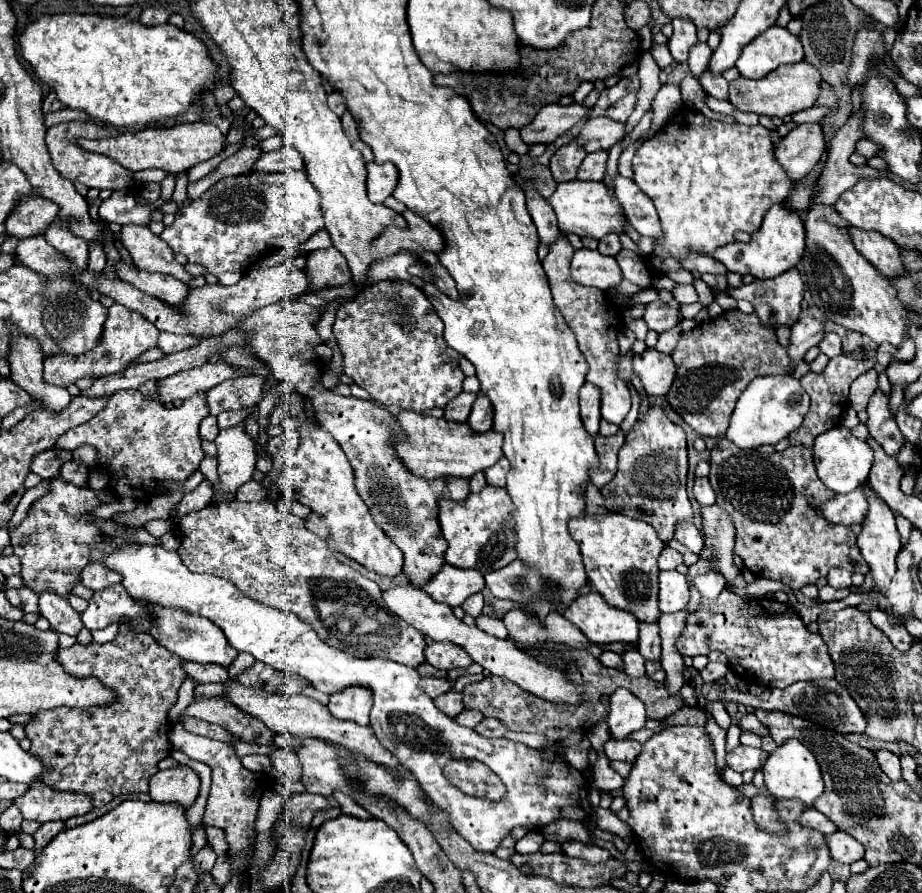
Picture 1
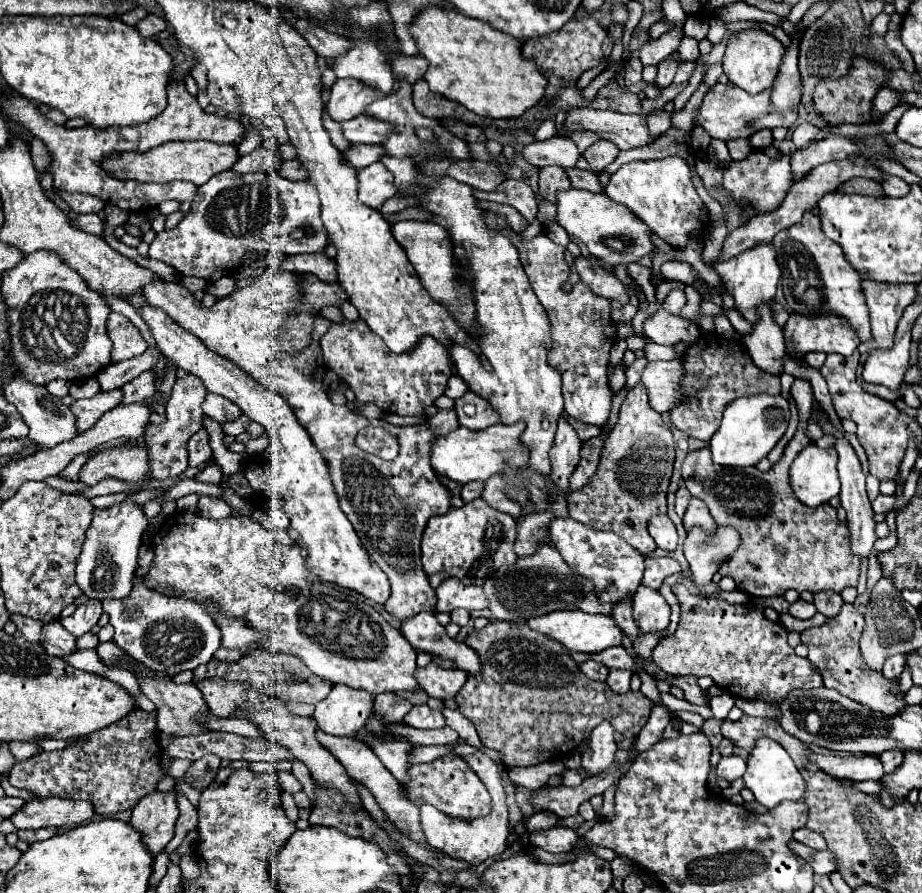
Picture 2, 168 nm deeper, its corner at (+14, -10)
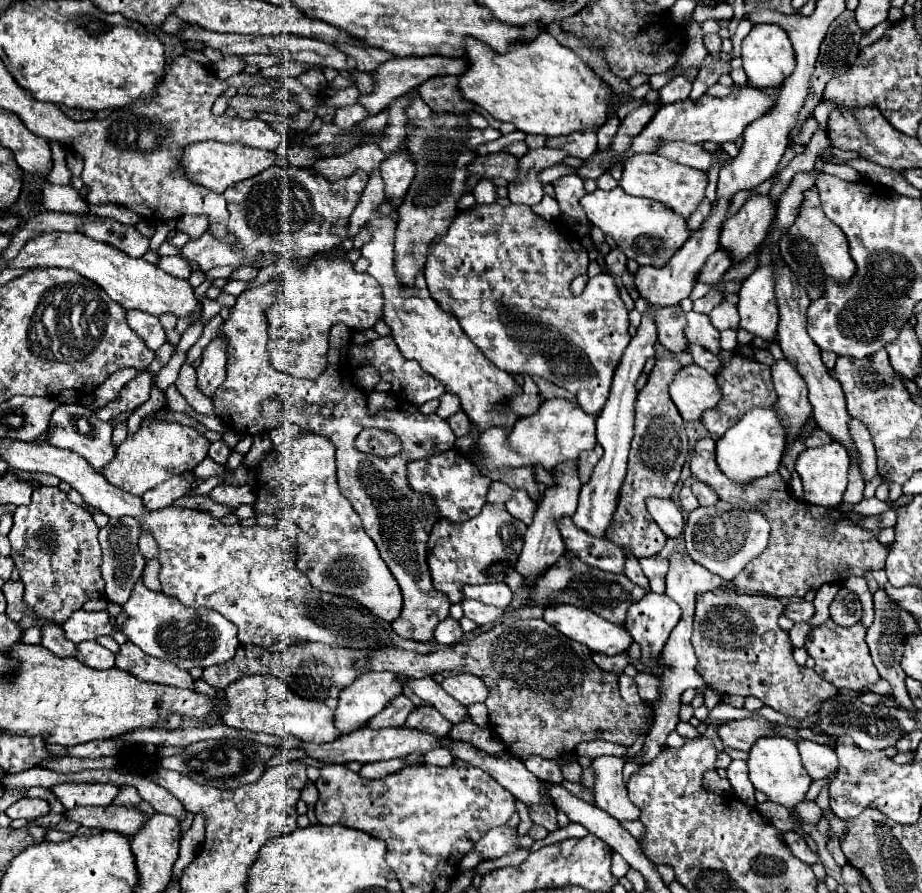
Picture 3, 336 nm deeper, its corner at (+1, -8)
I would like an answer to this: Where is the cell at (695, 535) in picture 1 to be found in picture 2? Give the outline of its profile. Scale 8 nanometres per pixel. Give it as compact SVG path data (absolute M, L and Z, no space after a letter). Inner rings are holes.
M652 515L648 521L648 533L654 537L656 545L666 551L674 551L678 545L678 533L668 515Z

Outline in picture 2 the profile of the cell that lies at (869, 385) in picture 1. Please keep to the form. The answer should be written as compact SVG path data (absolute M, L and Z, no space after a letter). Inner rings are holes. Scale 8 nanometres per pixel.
M863 382L862 389L864 389L864 391L866 392L875 394L891 402L894 402L898 399L902 399L902 396L900 395L898 390L891 390L891 389L888 389L887 387L884 387L883 385Z

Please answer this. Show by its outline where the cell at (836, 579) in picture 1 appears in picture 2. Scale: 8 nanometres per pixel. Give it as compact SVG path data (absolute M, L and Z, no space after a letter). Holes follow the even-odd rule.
M822 591L814 595L814 605L818 609L818 613L822 613L824 617L836 617L840 613L840 607L844 605L840 593L834 591Z

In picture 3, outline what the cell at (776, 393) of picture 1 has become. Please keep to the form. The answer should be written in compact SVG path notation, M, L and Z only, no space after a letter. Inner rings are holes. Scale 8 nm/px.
M755 407L745 413L719 441L717 441L717 463L719 469L733 481L753 481L757 477L765 477L781 465L781 457L785 451L785 425L781 425L775 407Z

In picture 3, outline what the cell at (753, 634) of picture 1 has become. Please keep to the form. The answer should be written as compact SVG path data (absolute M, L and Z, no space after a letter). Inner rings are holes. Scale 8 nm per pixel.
M715 589L707 593L699 593L697 611L695 611L695 631L693 631L693 647L697 655L695 671L705 679L705 683L721 693L757 697L765 705L791 715L791 717L807 717L817 711L819 701L833 697L837 693L835 685L823 681L813 669L801 667L793 659L793 645L789 633L777 625L777 615L783 613L783 605L775 597L767 595L739 595L731 589Z

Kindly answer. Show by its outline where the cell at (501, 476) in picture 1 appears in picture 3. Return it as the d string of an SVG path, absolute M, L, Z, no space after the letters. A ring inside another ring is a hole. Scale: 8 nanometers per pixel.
M517 489L517 491L511 495L511 499L507 501L505 507L507 507L507 511L509 511L513 517L521 519L525 525L531 525L533 513L535 513L535 509L537 509L535 501L531 501L531 497L529 497L527 493L523 493L523 489Z

